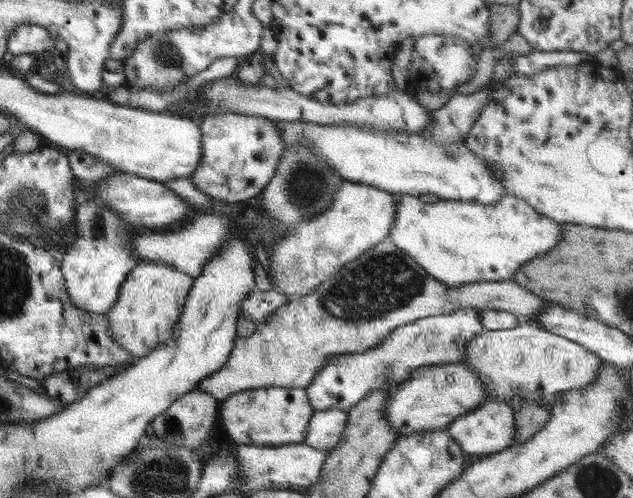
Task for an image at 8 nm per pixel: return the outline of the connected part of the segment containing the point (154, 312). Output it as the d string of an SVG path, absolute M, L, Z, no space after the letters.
M142 261L138 266L128 274L128 278L124 280L120 288L120 292L114 306L106 313L108 317L108 334L112 335L112 339L122 345L124 349L135 356L136 359L149 355L156 347L163 345L172 339L172 327L178 322L186 297L193 285L192 275L178 271L172 265L166 265L164 261Z

